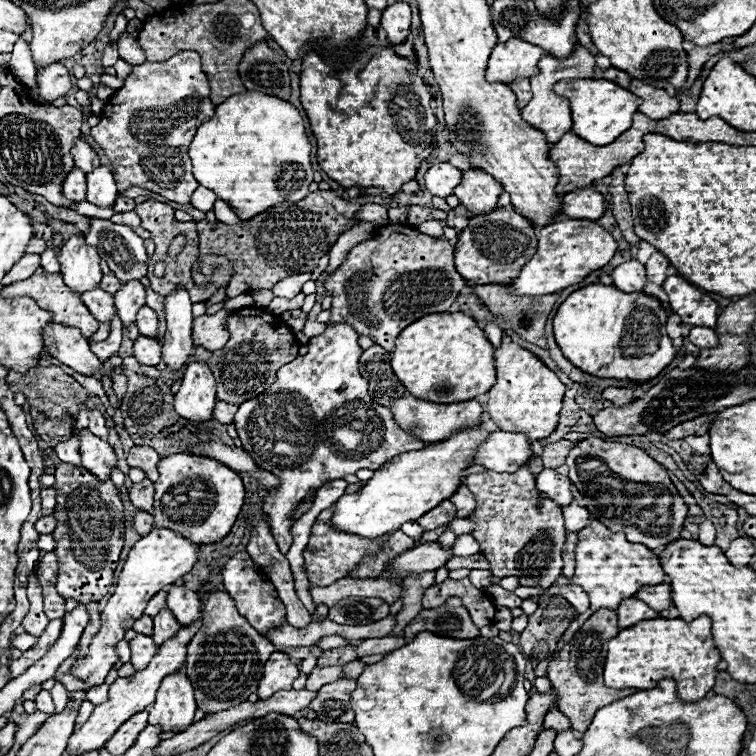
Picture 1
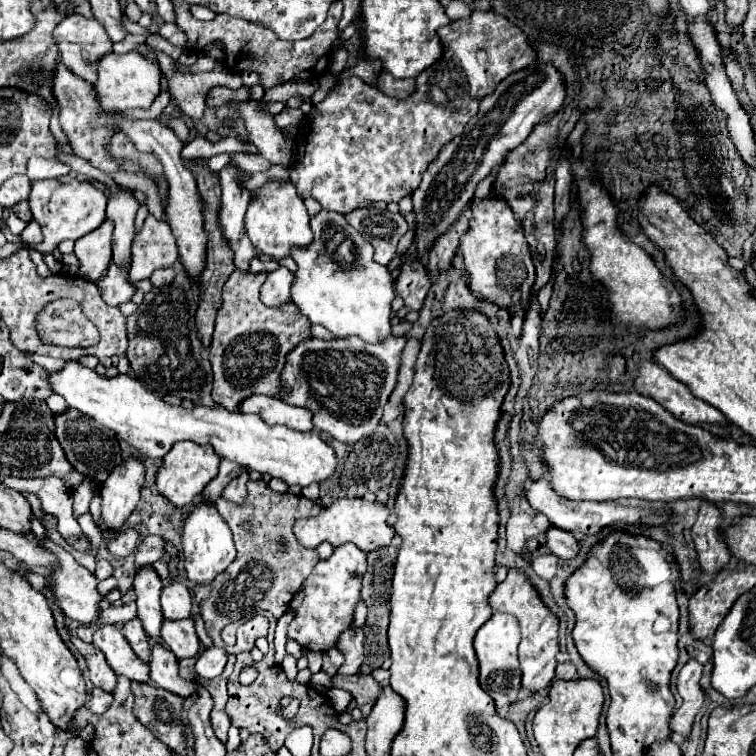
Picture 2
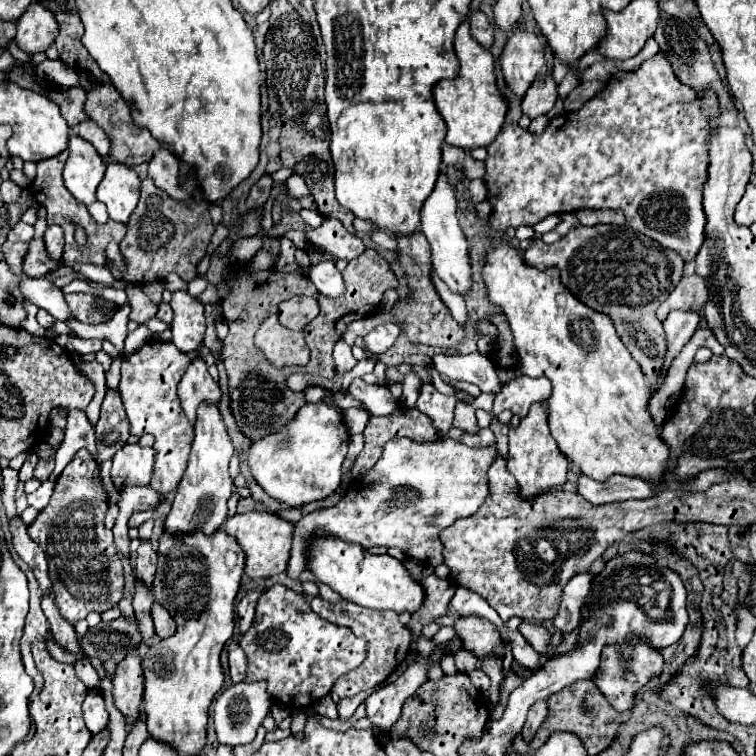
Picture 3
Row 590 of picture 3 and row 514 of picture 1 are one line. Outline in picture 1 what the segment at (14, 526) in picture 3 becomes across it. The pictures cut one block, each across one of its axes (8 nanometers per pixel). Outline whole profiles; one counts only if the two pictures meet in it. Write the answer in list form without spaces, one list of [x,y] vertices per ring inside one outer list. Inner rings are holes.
[[[46,488],[40,492],[40,500],[42,500],[42,514],[44,516],[50,516],[54,512],[54,506],[56,506],[56,496],[54,496],[54,490],[52,488]]]

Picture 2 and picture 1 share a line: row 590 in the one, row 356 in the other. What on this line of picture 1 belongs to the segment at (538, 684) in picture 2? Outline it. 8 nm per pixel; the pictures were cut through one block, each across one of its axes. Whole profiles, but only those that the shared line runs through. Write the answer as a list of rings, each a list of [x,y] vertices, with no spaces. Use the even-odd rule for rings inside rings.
[[[502,336],[502,344],[494,350],[496,360],[496,384],[490,388],[488,414],[502,430],[522,430],[530,442],[542,440],[554,432],[558,424],[558,414],[562,408],[562,396],[566,386],[560,382],[556,372],[552,372],[540,358],[536,358],[526,348],[514,344],[510,336]]]

